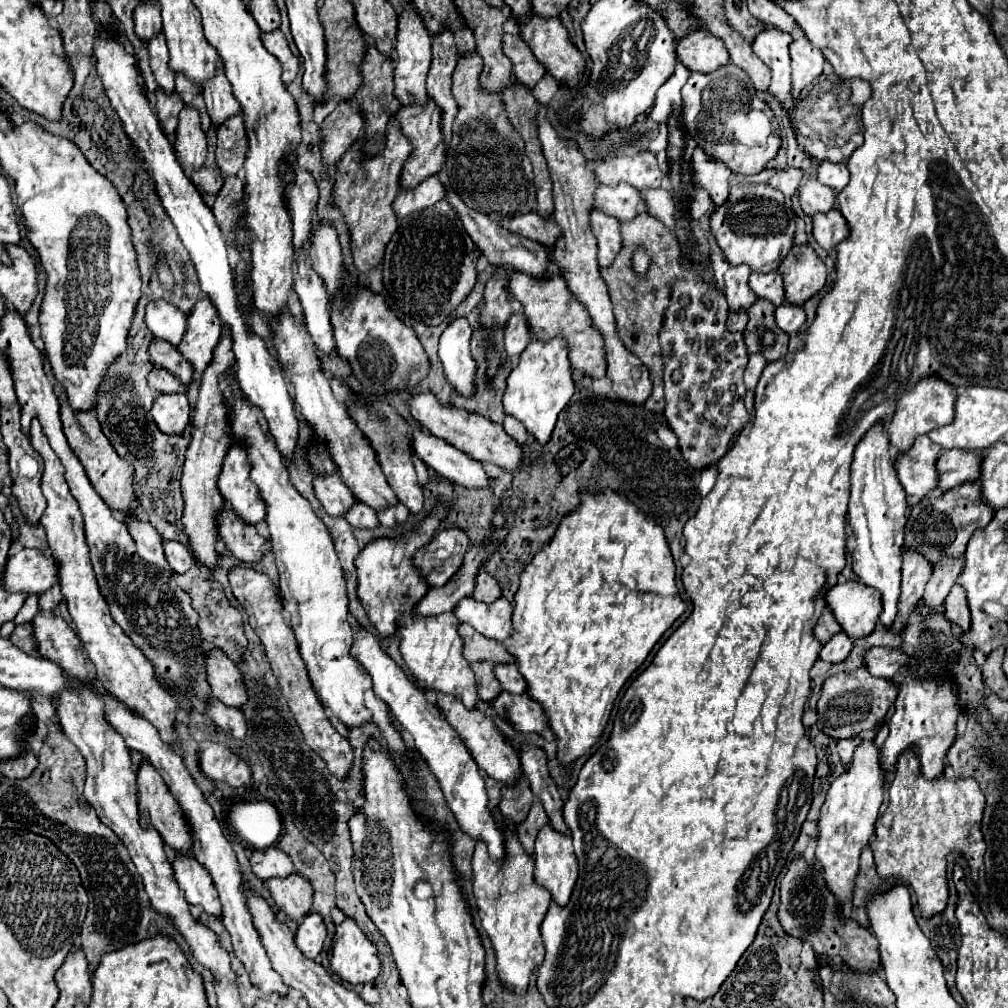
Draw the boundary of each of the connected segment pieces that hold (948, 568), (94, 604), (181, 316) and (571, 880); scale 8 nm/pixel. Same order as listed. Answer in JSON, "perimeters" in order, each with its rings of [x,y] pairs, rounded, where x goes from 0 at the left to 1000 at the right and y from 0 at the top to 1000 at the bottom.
{"perimeters":[[[[948,555],[948,557],[950,559],[942,559],[942,557],[933,559],[933,563],[929,563],[923,576],[919,578],[913,600],[919,602],[921,606],[927,608],[927,606],[935,604],[935,598],[937,598],[940,586],[948,578],[948,570],[952,570],[952,563],[956,563],[956,555]]],[[[34,414],[30,422],[30,436],[32,443],[40,449],[44,455],[44,471],[42,471],[42,489],[48,497],[48,503],[42,511],[42,521],[46,525],[48,543],[52,549],[52,555],[58,563],[58,578],[62,582],[62,590],[65,594],[67,606],[71,610],[71,616],[75,620],[75,628],[83,638],[85,650],[95,660],[95,676],[97,680],[107,686],[109,689],[117,691],[127,699],[131,705],[137,705],[139,711],[147,713],[157,725],[159,731],[165,733],[169,739],[177,739],[175,727],[173,727],[173,711],[175,711],[175,695],[165,686],[165,682],[159,680],[159,676],[153,672],[151,658],[143,652],[143,648],[131,638],[131,634],[119,624],[119,620],[111,614],[105,594],[101,592],[97,584],[95,570],[91,566],[87,541],[83,535],[83,517],[77,505],[75,495],[67,487],[67,479],[63,475],[63,463],[60,455],[56,455],[56,449],[52,447],[46,432],[42,430],[40,418]]],[[[157,297],[145,305],[145,322],[153,334],[165,336],[171,342],[177,342],[185,328],[185,311],[175,303]]],[[[546,818],[536,822],[536,828],[532,830],[532,844],[530,844],[530,872],[536,880],[540,880],[546,888],[548,894],[556,900],[563,898],[567,882],[571,878],[571,870],[573,870],[573,856],[571,856],[571,848],[567,842],[567,832],[556,828],[554,824],[550,824]]]]}

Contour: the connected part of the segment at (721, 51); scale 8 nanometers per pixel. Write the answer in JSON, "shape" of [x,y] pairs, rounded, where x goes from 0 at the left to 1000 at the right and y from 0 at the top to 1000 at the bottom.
{"shape":[[[694,29],[687,31],[671,43],[671,55],[681,68],[694,72],[706,72],[724,61],[718,43],[714,43],[714,39],[708,35],[702,35],[702,31]]]}

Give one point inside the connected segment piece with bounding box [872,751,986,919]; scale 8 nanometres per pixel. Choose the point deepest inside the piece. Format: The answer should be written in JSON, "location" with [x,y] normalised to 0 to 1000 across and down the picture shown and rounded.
{"location":[918,814]}

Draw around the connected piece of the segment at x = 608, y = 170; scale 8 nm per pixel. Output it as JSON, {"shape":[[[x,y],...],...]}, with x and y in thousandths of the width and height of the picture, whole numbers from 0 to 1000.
{"shape":[[[635,150],[631,154],[611,154],[599,162],[593,162],[591,176],[595,182],[601,182],[605,186],[613,180],[619,180],[633,188],[649,188],[655,186],[661,172],[657,172],[647,150]]]}

